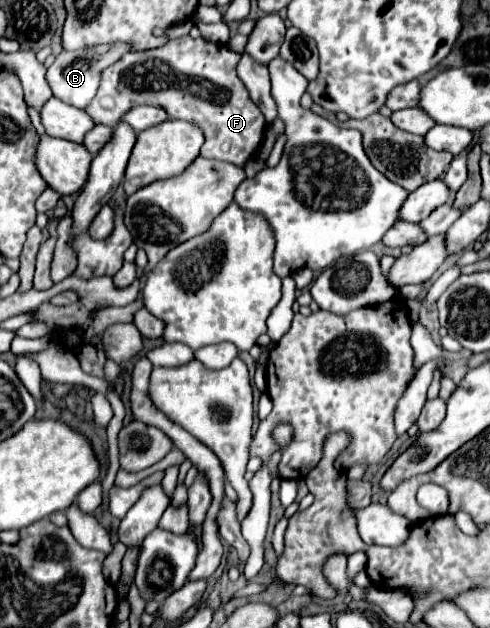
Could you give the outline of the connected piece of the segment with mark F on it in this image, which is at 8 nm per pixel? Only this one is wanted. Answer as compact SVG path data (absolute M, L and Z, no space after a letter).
M191 35L167 41L167 45L161 45L157 49L125 53L115 65L103 71L99 93L95 95L95 101L91 101L91 105L87 107L87 113L91 113L91 117L97 123L115 127L121 115L127 113L127 109L131 107L137 107L137 105L161 107L171 119L191 121L203 129L205 145L201 149L201 155L205 159L219 159L219 161L227 161L237 167L243 167L259 151L259 145L265 133L265 117L259 111L259 107L251 101L245 85L237 77L235 73L237 61L239 61L239 53L231 53L225 45L205 41L203 37L193 39Z

